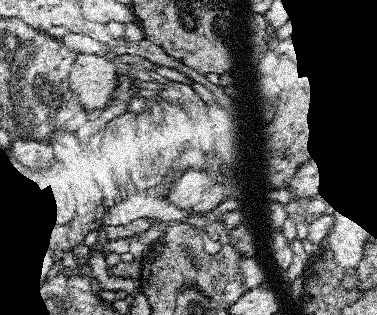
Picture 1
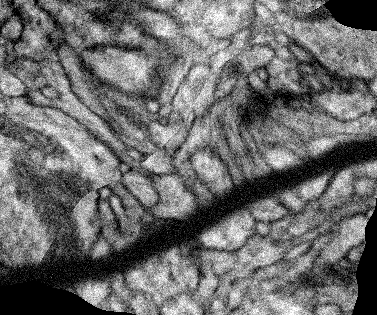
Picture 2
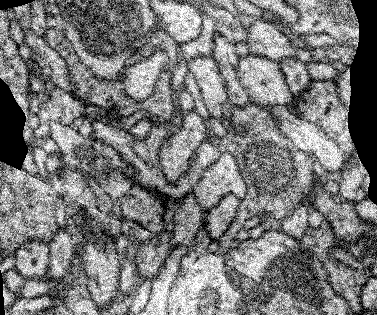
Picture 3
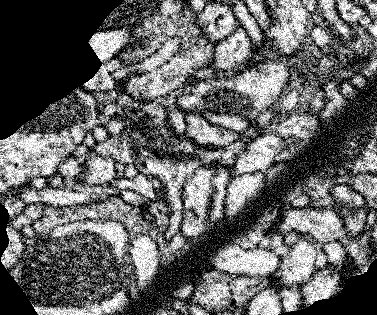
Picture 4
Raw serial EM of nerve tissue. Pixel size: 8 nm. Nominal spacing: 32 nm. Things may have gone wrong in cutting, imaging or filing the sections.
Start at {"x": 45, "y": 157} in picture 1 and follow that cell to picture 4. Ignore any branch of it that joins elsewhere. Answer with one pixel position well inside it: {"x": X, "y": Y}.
{"x": 219, "y": 19}

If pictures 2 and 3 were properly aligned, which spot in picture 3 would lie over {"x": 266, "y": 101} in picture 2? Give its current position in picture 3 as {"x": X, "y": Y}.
{"x": 97, "y": 110}

